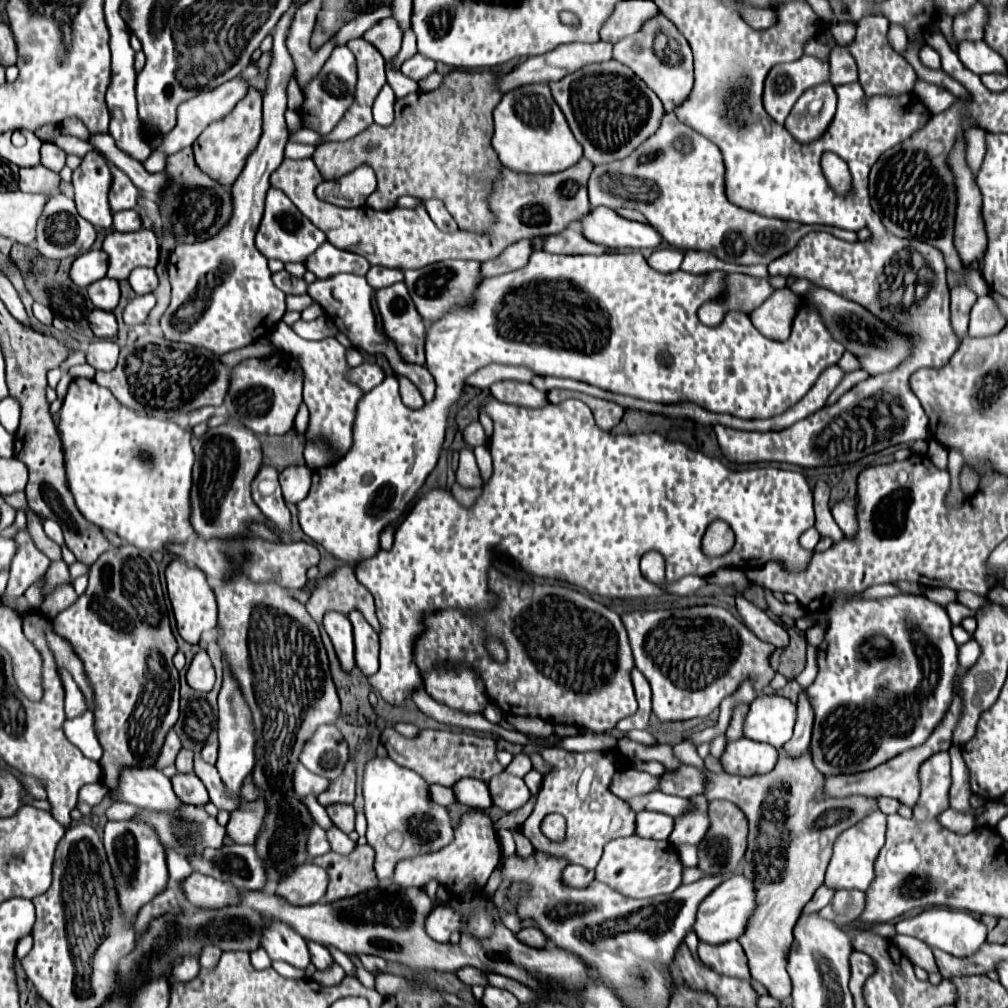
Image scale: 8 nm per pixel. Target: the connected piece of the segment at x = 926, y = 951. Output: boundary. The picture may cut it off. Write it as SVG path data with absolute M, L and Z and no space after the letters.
M893 936L891 942L917 966L925 968L927 972L937 972L937 966L935 966L935 960L933 960L933 954L931 954L931 948L913 938L913 936Z

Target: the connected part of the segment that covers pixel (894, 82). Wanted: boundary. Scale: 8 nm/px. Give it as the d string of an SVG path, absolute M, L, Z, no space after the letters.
M867 16L857 24L857 36L847 46L847 50L851 52L851 56L859 66L859 82L867 96L875 96L875 94L893 96L893 94L911 92L917 80L917 74L911 68L911 64L891 48L887 40L887 32L889 32L889 22L885 16Z

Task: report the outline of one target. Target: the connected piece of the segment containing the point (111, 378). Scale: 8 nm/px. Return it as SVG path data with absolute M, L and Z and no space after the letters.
M141 336L133 348L123 348L119 364L111 372L97 372L95 382L113 390L113 396L139 414L175 418L203 406L221 406L229 392L231 368L211 350L169 342L163 336Z

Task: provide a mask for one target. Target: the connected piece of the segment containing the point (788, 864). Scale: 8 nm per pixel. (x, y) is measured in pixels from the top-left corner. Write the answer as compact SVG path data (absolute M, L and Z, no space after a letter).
M809 752L795 760L781 754L777 766L761 776L743 778L713 772L707 776L707 800L729 800L737 804L749 820L749 848L745 852L743 874L751 878L757 888L757 910L745 934L739 938L739 944L749 958L751 978L761 982L773 998L783 1000L791 994L791 978L785 970L793 942L791 932L799 920L801 908L823 884L833 842L843 830L851 828L873 810L879 810L879 802L867 796L825 798L825 776L813 766Z

